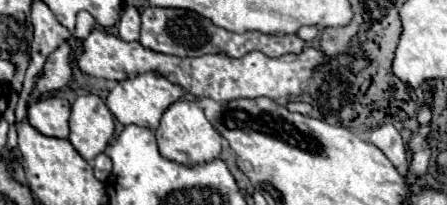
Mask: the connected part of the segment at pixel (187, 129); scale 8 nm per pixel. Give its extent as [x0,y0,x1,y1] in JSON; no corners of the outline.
[154,99,222,165]

